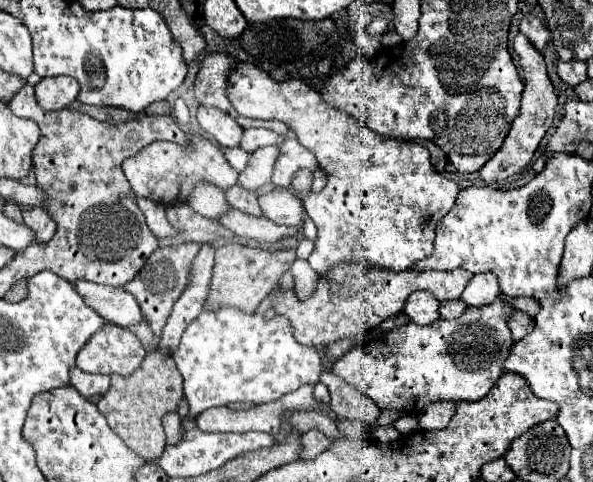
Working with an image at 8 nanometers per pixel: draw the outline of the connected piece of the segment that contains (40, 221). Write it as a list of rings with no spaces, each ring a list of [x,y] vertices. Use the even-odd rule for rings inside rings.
[[[31,208],[23,212],[23,224],[33,230],[35,244],[47,244],[55,234],[55,222],[41,208]]]

